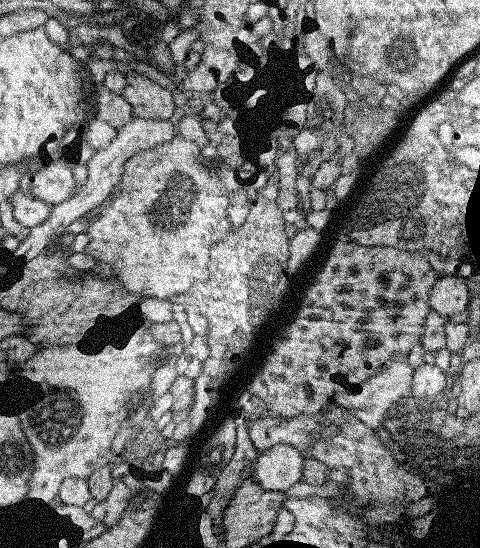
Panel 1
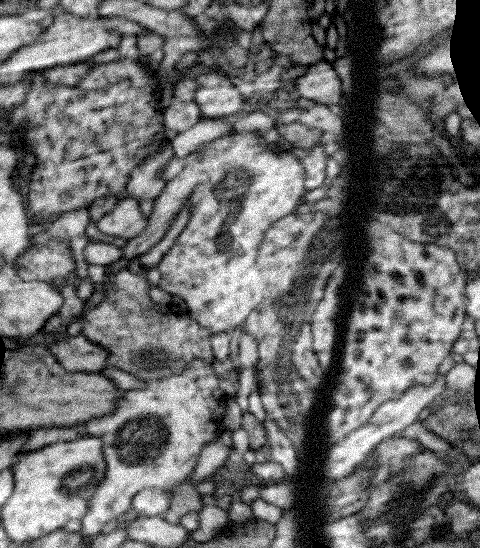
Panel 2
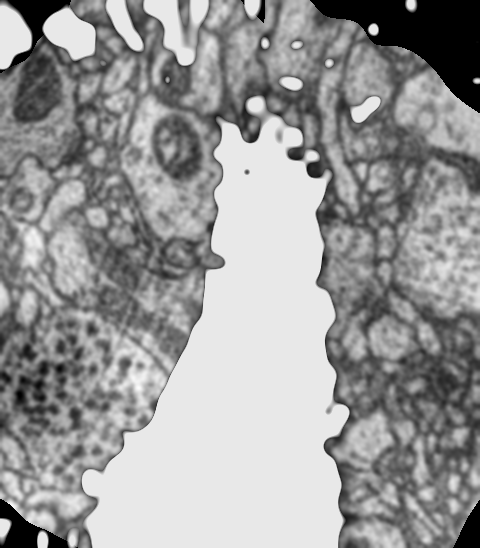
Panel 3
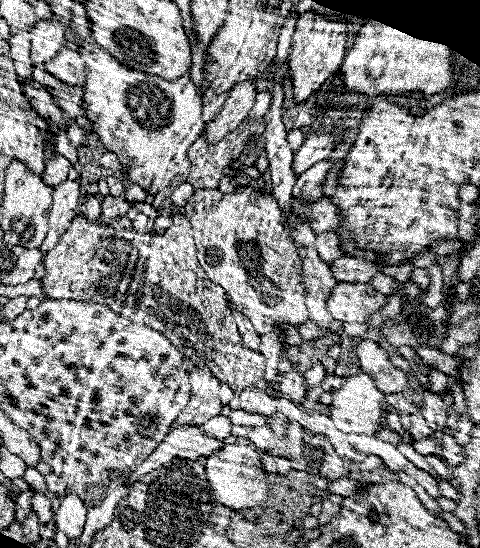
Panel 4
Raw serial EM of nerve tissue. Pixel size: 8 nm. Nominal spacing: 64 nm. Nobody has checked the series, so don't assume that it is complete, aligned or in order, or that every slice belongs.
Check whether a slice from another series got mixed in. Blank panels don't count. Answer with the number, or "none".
none

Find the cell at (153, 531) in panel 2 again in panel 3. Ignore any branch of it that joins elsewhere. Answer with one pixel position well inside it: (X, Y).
(116, 76)

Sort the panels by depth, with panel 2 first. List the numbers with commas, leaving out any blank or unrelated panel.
2, 1, 4, 3

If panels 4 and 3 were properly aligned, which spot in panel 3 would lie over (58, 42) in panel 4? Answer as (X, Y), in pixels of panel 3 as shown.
(122, 82)

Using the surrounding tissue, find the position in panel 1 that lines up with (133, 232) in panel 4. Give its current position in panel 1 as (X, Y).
(211, 359)

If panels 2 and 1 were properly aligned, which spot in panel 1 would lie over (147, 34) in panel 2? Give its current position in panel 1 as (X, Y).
(69, 23)

